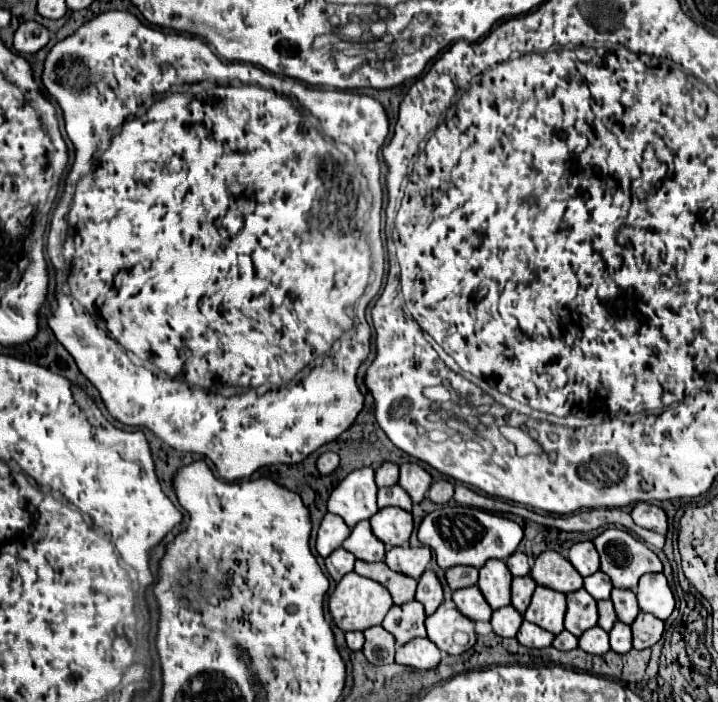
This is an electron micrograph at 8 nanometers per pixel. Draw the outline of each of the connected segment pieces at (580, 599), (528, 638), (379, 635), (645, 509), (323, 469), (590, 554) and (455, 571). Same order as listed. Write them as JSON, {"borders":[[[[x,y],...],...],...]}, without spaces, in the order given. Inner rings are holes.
{"borders":[[[[584,589],[572,591],[566,597],[568,597],[568,611],[566,611],[566,619],[564,619],[564,629],[568,629],[572,635],[580,637],[586,629],[590,629],[598,623],[596,599],[592,599]]],[[[524,621],[516,639],[524,645],[524,647],[536,647],[536,649],[544,649],[544,647],[550,647],[552,645],[552,639],[554,635],[550,631],[544,631],[540,625],[536,623],[528,623]]],[[[376,625],[368,631],[364,631],[366,643],[364,643],[364,655],[370,663],[374,665],[384,665],[384,663],[392,663],[394,661],[394,653],[396,653],[396,641],[392,639],[392,635],[388,635],[388,631],[384,631],[382,625]]],[[[636,503],[632,509],[632,519],[644,529],[650,529],[650,531],[656,531],[662,535],[668,531],[668,517],[666,517],[664,509],[656,507],[652,503]]],[[[326,451],[326,453],[322,453],[322,455],[318,457],[316,467],[318,467],[318,471],[320,471],[322,475],[328,475],[328,473],[332,473],[332,471],[338,467],[338,461],[340,461],[338,453],[334,453],[334,451]]],[[[580,541],[570,547],[568,561],[576,567],[582,577],[588,577],[600,569],[600,557],[592,541]]],[[[452,567],[446,571],[446,581],[452,591],[476,585],[478,583],[478,569],[476,567]]]]}

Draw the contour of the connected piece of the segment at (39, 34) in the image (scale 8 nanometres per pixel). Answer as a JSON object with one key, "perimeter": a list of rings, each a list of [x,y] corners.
{"perimeter":[[[24,21],[14,35],[14,49],[18,53],[38,53],[50,41],[50,33],[36,21]]]}

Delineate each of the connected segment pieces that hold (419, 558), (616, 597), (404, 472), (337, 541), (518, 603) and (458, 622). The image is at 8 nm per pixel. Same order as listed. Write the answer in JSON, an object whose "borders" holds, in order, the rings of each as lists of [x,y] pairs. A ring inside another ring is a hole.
{"borders":[[[[400,545],[392,547],[386,553],[386,565],[392,567],[394,571],[400,571],[404,575],[410,575],[414,579],[420,579],[420,575],[426,571],[428,563],[432,559],[432,551],[428,547],[410,547],[410,545]]],[[[612,589],[612,603],[616,609],[616,615],[620,621],[624,623],[634,623],[636,615],[640,613],[640,607],[636,603],[636,595],[634,591],[628,589]]],[[[402,463],[398,483],[408,491],[414,503],[420,503],[432,485],[432,475],[418,463]]],[[[326,513],[326,517],[322,519],[322,525],[318,529],[318,539],[316,539],[316,549],[322,557],[328,557],[334,549],[338,549],[344,539],[350,535],[350,527],[332,513]]],[[[524,575],[524,577],[514,577],[512,581],[512,605],[524,613],[528,603],[530,603],[530,597],[534,593],[534,587],[536,587],[536,581],[530,577],[530,575]]],[[[444,603],[426,619],[426,631],[438,649],[450,655],[460,655],[476,643],[474,621],[466,615],[460,615],[456,607],[446,607]],[[458,633],[466,635],[466,643],[456,641]]]]}

